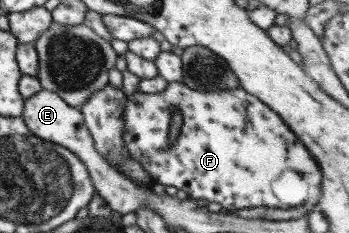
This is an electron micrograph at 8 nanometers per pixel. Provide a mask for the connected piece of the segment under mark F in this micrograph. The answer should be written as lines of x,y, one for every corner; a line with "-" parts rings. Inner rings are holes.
168,82
167,87
158,94
125,94
126,104
123,111
123,120
127,129
123,131
123,140
127,146
128,154
132,160
135,160
155,182
161,182
163,186
175,186
178,190
187,192
191,199
203,198
209,202
217,202
222,206
224,212
233,213
243,208
267,207
280,208
287,210
295,207
313,208
321,197
322,176
317,162
312,158
311,152
297,138
297,135
287,126
287,123
277,114
266,106
260,99
248,94
240,87
235,90
219,90
215,92
198,92
188,88
183,82
-
172,108
181,111
183,115
183,124
179,130
173,131
171,117
173,117

